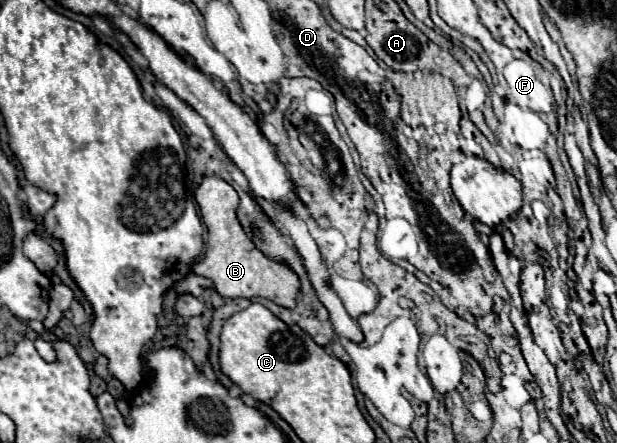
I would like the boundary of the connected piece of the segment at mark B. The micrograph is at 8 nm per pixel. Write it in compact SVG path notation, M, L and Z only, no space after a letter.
M207 176L195 190L195 200L201 210L201 218L207 226L209 238L205 248L205 258L193 264L193 272L209 278L215 284L215 290L223 298L253 298L263 296L283 308L295 308L295 296L299 292L299 278L287 266L269 260L261 254L253 242L243 232L237 220L237 192L219 176Z

